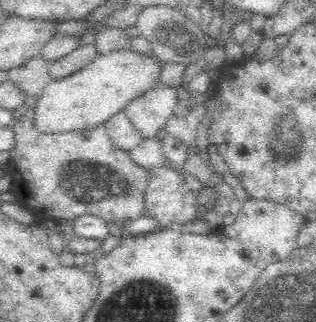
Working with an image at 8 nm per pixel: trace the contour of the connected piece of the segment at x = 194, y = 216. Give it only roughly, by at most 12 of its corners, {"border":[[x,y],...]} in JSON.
{"border":[[147,169],[142,215],[158,229],[200,220],[184,174]]}

